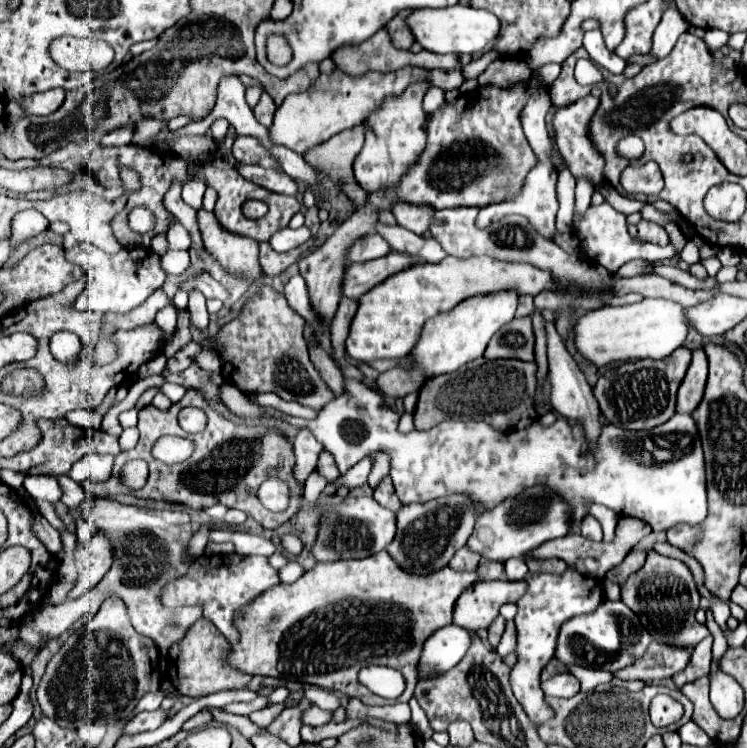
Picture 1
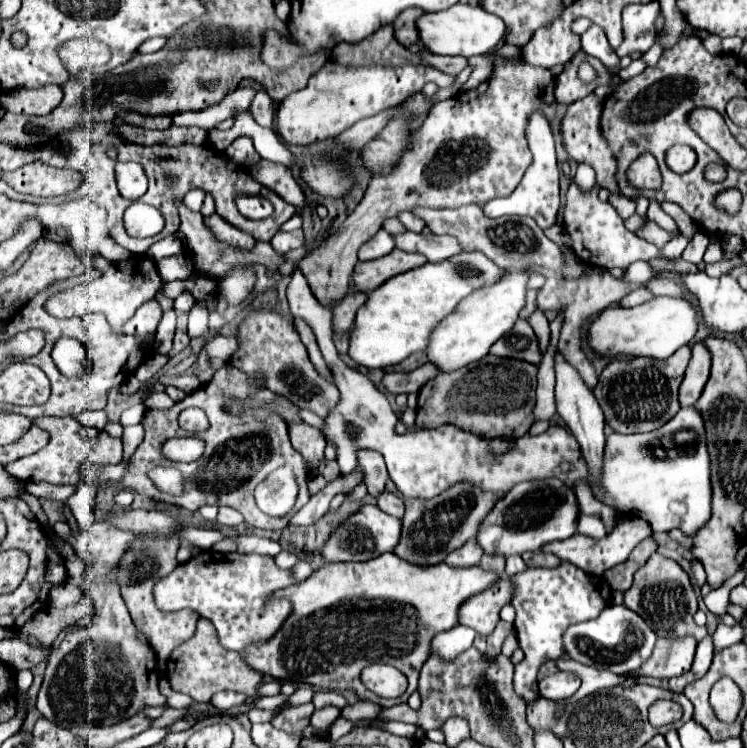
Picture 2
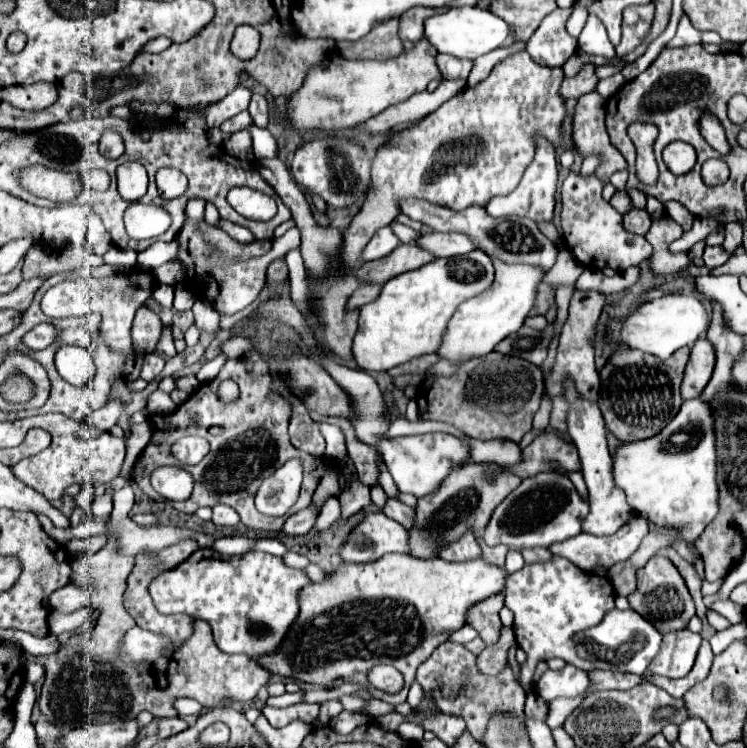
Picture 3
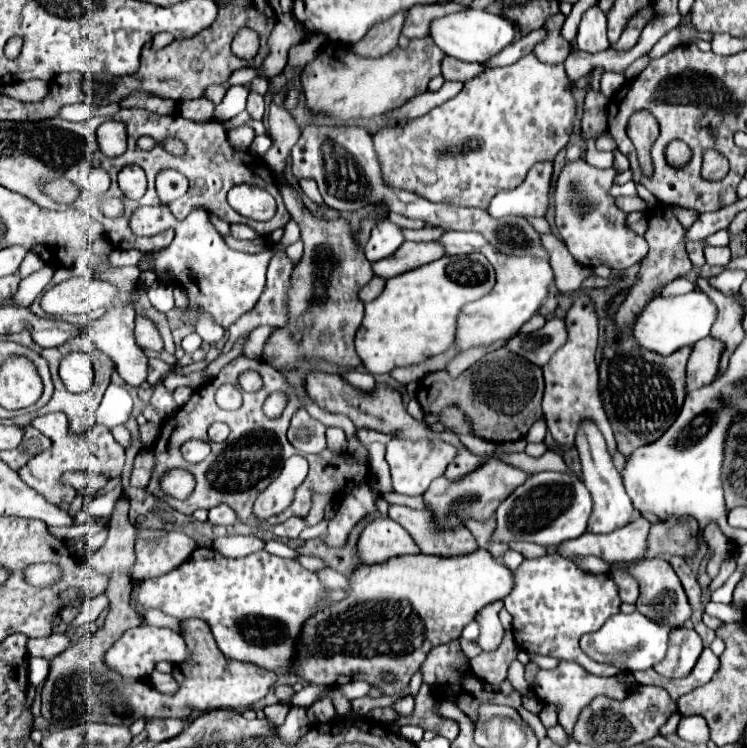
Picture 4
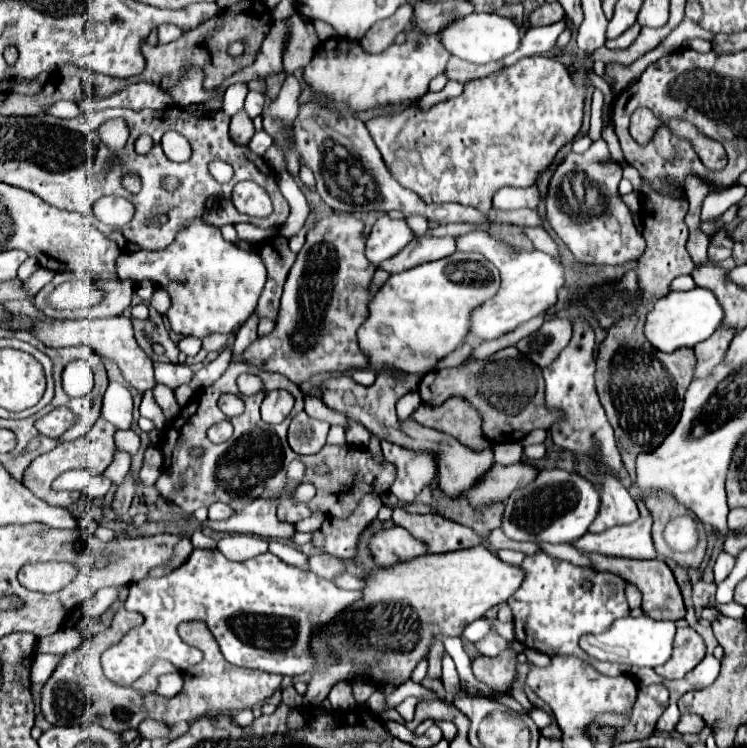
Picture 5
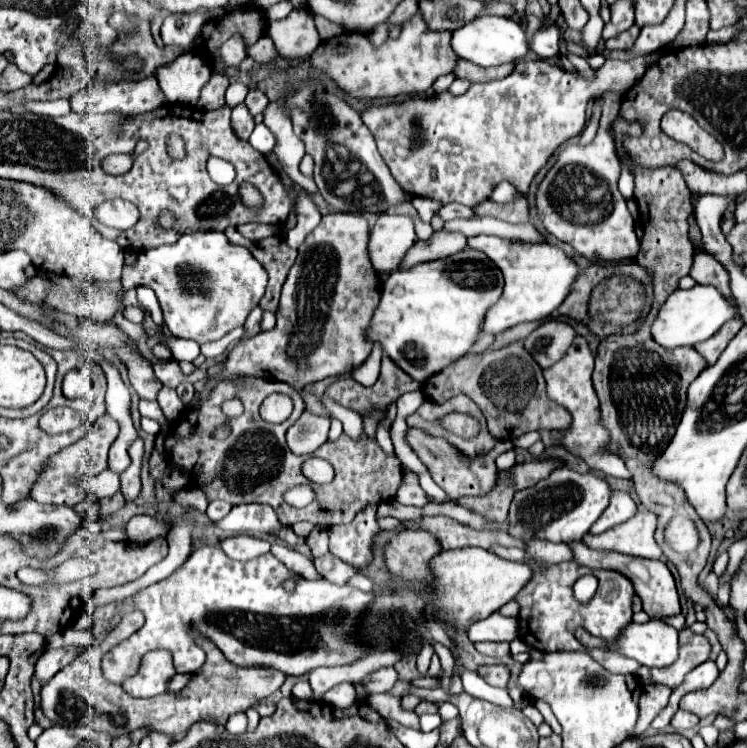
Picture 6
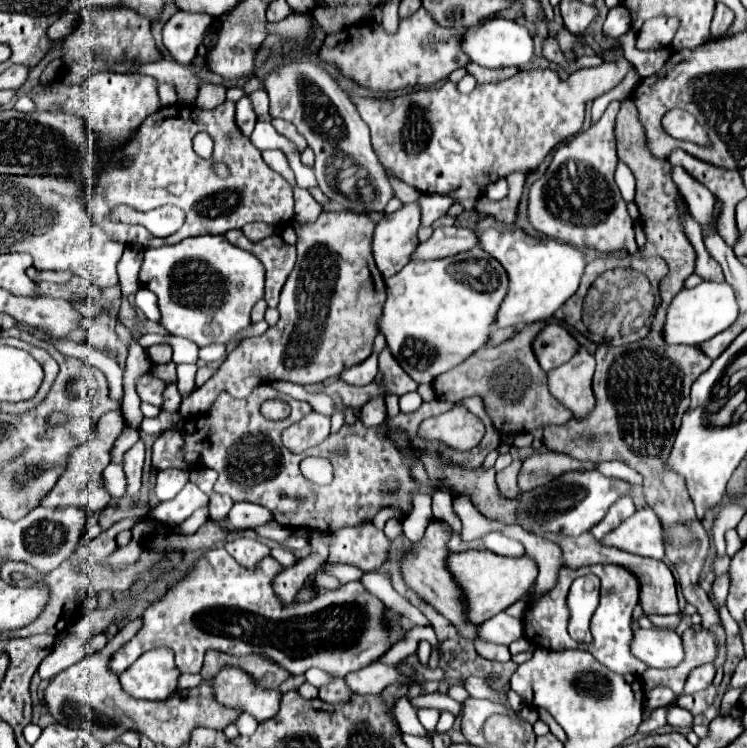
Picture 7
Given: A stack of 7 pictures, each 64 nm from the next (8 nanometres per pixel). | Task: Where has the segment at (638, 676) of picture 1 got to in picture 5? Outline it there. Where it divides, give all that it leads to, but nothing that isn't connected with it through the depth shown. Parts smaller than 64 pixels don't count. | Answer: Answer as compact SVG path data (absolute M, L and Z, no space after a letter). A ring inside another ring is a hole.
M678 628L674 636L674 652L670 660L658 668L654 668L660 676L676 680L684 678L706 654L706 646L700 634L694 628Z

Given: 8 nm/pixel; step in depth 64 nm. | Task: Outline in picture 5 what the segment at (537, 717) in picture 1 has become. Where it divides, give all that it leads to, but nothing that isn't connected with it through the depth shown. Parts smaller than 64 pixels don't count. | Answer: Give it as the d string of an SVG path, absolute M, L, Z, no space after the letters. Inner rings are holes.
M546 552L524 558L520 568L526 572L524 584L520 584L518 592L508 600L514 616L514 636L520 644L548 656L578 656L594 664L594 668L606 676L630 672L632 666L628 664L590 660L578 646L582 634L606 632L614 620L628 616L628 602L624 596L626 582L620 576L612 572L592 572L590 568L574 566L568 560L556 560ZM586 580L592 582L590 588L584 588Z

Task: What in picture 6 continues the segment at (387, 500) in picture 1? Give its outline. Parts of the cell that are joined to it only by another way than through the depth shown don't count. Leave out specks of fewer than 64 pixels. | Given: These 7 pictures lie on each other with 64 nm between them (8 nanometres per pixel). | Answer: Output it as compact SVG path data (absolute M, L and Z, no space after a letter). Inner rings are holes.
M426 516L420 522L406 520L402 524L404 524L404 528L414 528L418 532L422 530L422 532L430 532L432 536L438 536L442 550L456 550L456 548L466 548L466 546L490 548L492 544L498 544L498 542L502 542L502 546L520 546L525 549L525 544L521 540L510 538L504 532L474 530L474 528L460 524L446 516Z

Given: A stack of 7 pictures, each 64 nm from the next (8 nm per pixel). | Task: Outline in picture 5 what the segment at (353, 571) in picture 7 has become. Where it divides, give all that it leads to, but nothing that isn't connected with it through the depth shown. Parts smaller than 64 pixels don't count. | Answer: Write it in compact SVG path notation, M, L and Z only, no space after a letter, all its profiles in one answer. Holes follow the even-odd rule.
M314 554L314 556L308 556L308 568L314 574L318 574L318 576L322 576L326 580L332 580L336 574L344 572L342 562L336 560L334 556L330 556L330 554Z

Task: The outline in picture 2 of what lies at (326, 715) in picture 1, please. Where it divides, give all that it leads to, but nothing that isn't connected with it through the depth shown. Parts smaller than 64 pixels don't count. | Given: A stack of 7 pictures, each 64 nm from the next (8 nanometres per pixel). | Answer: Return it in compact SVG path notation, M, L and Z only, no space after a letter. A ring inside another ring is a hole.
M326 706L324 710L314 710L314 714L310 716L310 726L314 726L320 732L326 732L338 716L340 716L340 710L334 706Z

